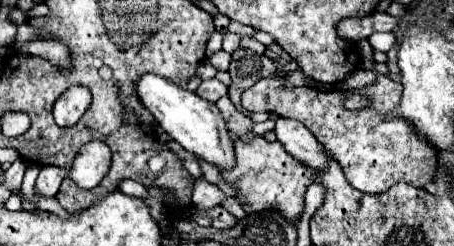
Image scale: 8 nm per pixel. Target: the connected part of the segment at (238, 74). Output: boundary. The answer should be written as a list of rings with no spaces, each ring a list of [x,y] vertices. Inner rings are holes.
[[[237,49],[231,55],[231,65],[229,65],[229,75],[231,75],[231,87],[229,87],[229,99],[233,101],[233,105],[249,116],[252,121],[261,123],[268,119],[269,113],[250,113],[241,107],[241,93],[245,89],[249,89],[251,85],[255,85],[259,79],[273,75],[275,63],[271,59],[267,59],[265,55],[257,55],[249,49]]]

